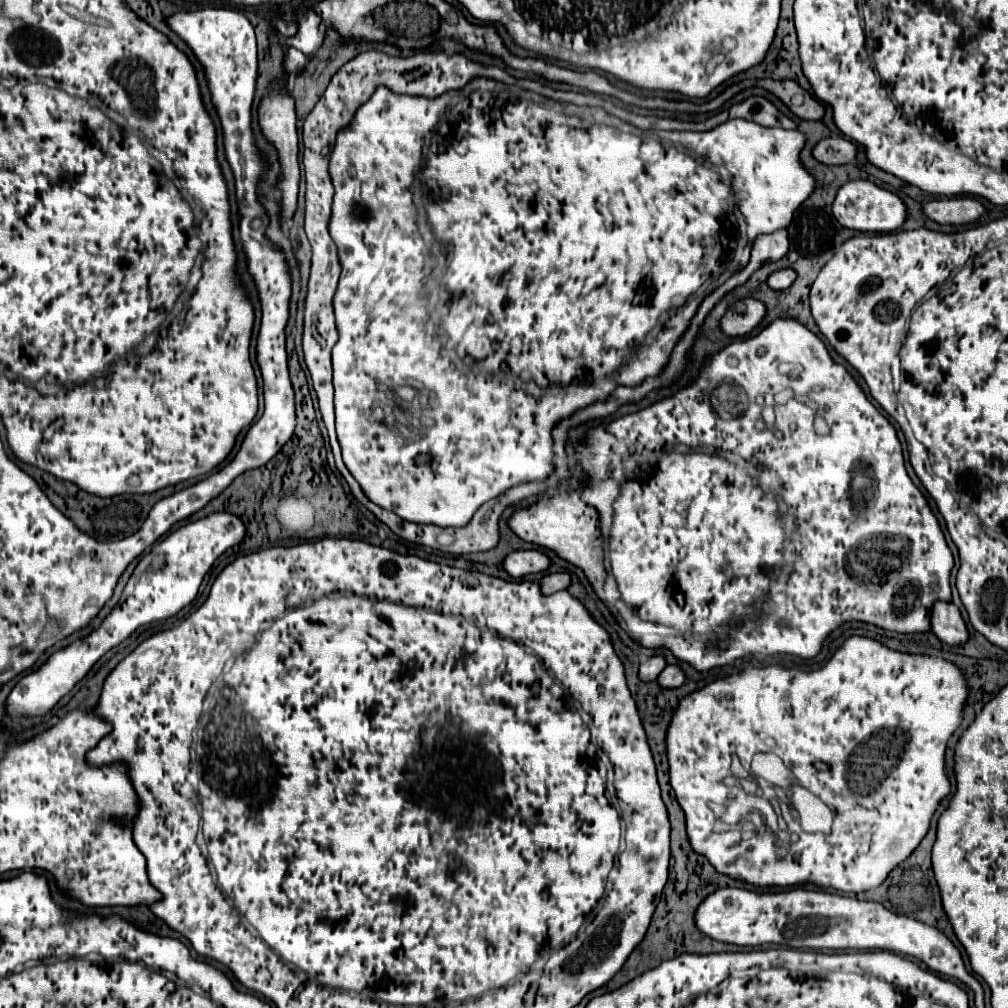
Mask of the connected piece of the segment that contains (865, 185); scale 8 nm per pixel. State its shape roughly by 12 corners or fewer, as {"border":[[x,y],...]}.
{"border":[[870,181],[844,183],[832,215],[852,231],[890,233],[900,197]]}

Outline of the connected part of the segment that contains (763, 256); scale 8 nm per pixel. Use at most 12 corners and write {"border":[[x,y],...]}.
{"border":[[786,229],[758,235],[748,265],[722,285],[734,289],[764,261],[778,261],[788,253]]}

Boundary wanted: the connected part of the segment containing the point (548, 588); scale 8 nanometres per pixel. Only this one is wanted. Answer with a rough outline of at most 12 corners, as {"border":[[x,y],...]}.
{"border":[[552,573],[540,579],[544,595],[552,595],[570,585],[568,573]]}

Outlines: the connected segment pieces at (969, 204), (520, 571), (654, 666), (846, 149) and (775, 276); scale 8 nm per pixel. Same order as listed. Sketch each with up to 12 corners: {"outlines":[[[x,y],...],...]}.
{"outlines":[[[972,197],[922,205],[938,225],[974,223],[984,207]],[[536,549],[512,551],[502,561],[514,579],[540,573],[550,559]],[[656,655],[640,665],[640,681],[656,681],[666,667],[662,655]],[[826,137],[812,149],[824,165],[856,159],[856,145],[844,137]],[[790,267],[770,273],[768,287],[788,289],[796,281]]]}

